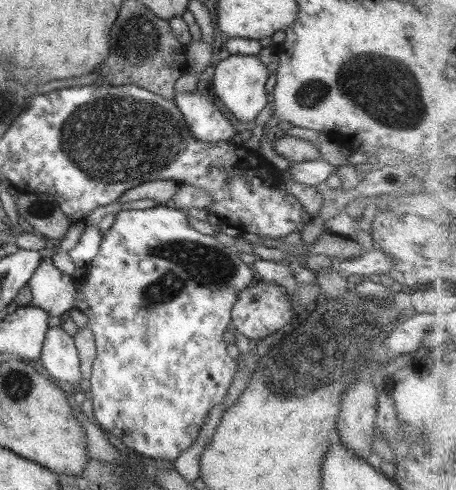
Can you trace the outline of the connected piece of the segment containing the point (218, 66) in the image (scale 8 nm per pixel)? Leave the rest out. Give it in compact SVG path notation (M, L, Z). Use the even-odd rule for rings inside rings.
M233 54L215 63L214 70L213 92L215 96L237 122L253 125L257 112L265 108L267 104L267 96L265 96L265 80L269 76L267 68L259 61L257 55Z

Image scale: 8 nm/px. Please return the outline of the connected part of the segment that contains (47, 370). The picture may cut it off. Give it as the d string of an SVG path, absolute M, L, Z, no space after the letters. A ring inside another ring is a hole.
M61 326L46 330L37 366L46 376L71 385L73 391L78 390L81 378L74 338L67 335Z

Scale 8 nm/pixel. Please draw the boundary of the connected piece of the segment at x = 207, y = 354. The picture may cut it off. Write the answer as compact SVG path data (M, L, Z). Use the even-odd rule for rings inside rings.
M164 204L155 205L141 210L119 210L114 213L114 222L102 235L97 254L83 267L83 276L76 280L78 283L73 296L75 306L87 317L86 327L94 338L95 356L89 378L91 392L92 414L99 428L103 426L115 438L131 450L147 456L176 462L180 452L189 448L198 437L208 412L217 404L222 404L227 389L232 382L236 365L229 358L226 342L221 339L225 326L229 324L230 310L235 302L236 294L241 289L247 289L257 279L251 266L237 257L235 248L227 248L219 244L212 236L203 235L187 223L187 212L166 207Z

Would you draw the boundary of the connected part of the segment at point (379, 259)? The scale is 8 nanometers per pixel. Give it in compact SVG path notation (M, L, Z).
M373 246L369 252L343 260L340 263L333 263L330 269L337 271L347 280L352 275L366 277L370 274L381 274L392 269L392 256L379 247Z

